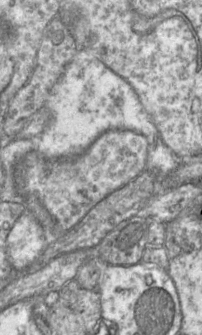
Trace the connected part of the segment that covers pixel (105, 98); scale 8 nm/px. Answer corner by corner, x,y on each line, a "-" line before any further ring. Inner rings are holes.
77,52
52,88
45,108
49,110
51,120
36,138
36,151
46,159
78,156
107,131
132,130
147,139
148,157
145,171
152,172
157,181
170,176
181,162
164,144
134,87
92,52

